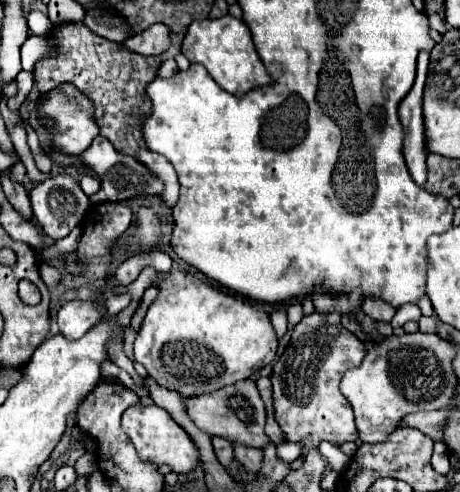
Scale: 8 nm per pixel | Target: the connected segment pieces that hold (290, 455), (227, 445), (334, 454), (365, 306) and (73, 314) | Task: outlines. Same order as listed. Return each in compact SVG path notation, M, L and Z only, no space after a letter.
M290 442L276 444L276 456L278 456L278 460L282 460L286 464L292 464L300 456L300 452L302 452L302 448L298 444L290 444Z
M216 436L216 438L212 438L212 444L214 444L214 452L216 452L220 464L222 466L230 466L232 460L234 460L234 446L232 446L232 442Z
M322 441L319 445L319 451L338 473L344 472L348 467L350 458L347 457L338 446L334 446L332 443L327 441Z
M372 298L362 300L362 310L366 316L370 316L374 320L382 320L382 322L390 322L396 312L392 306L384 304L384 300L372 300Z
M72 300L60 308L58 326L64 338L76 340L84 336L94 324L98 324L100 316L104 316L104 312L100 312L100 304L92 304L90 300L88 302Z

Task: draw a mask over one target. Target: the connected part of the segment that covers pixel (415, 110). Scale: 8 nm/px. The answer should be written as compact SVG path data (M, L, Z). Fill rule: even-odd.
M420 52L414 86L398 106L398 116L404 128L402 154L412 180L422 188L426 186L426 156L428 156L424 142L424 120L422 120L422 90L426 72L428 72L428 52Z

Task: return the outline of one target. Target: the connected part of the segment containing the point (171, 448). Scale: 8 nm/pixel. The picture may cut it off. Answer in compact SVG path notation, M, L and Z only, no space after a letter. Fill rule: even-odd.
M136 404L136 406L128 408L122 416L122 428L130 436L134 448L142 460L148 460L158 466L168 464L178 474L190 472L200 464L198 454L196 454L198 450L196 450L194 442L190 440L190 436L172 420L172 416L166 410L162 410L154 404L152 406Z

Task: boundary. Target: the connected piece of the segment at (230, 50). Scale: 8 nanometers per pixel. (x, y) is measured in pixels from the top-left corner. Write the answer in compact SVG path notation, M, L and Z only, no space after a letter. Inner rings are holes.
M226 14L218 20L208 20L208 18L206 20L194 20L188 26L188 32L184 36L182 54L190 62L202 64L208 70L208 74L224 90L228 90L232 94L246 94L252 88L266 86L268 82L272 82L272 76L264 68L264 64L262 64L262 60L254 48L250 28L242 20L238 20L230 14Z

